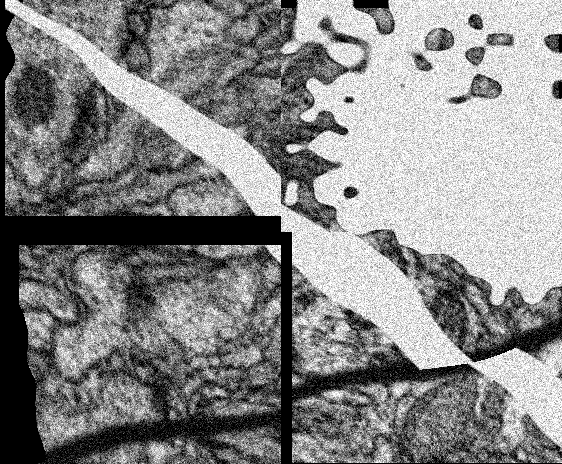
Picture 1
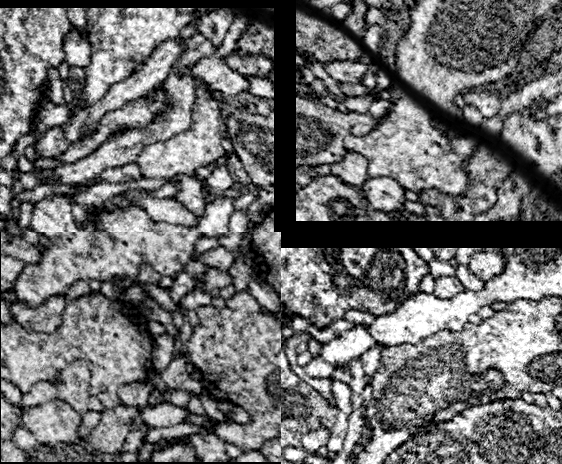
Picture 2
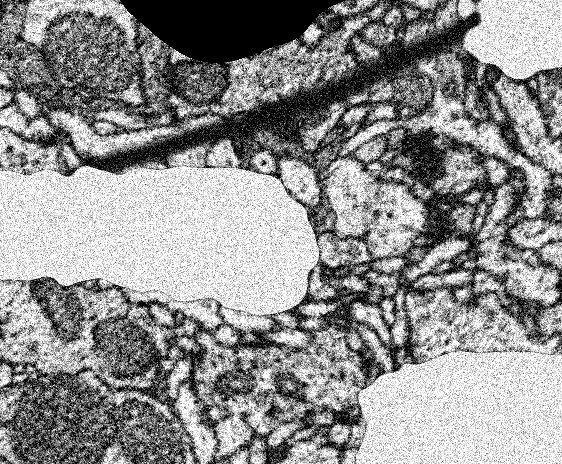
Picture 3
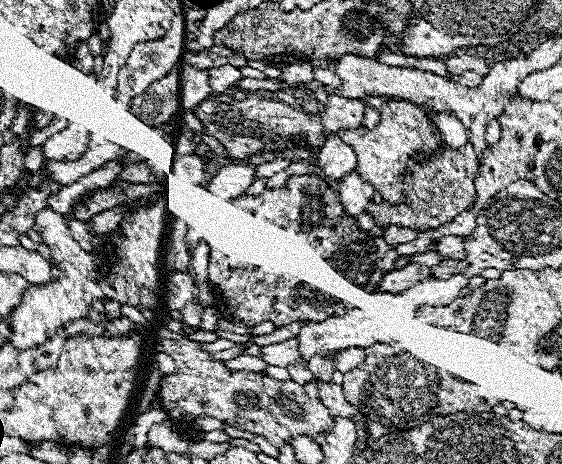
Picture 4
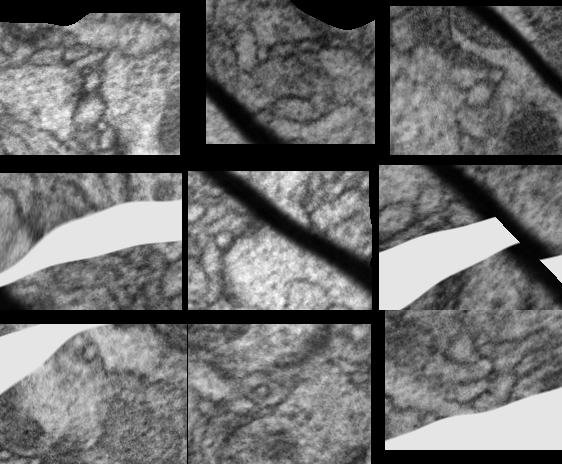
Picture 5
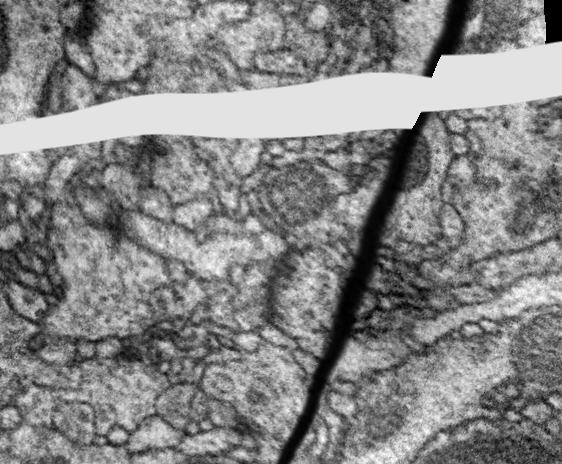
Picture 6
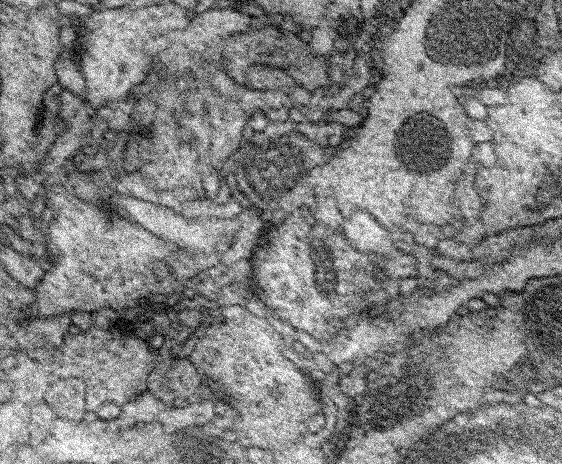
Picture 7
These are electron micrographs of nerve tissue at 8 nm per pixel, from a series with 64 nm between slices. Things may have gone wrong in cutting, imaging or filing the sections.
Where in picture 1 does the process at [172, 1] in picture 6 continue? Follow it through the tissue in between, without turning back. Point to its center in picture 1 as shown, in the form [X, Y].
[189, 30]

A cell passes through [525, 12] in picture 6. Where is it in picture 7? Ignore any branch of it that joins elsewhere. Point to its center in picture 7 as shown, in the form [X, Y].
[546, 20]

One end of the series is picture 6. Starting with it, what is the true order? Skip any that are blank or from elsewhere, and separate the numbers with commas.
6, 7, 5, 2, 1, 4, 3

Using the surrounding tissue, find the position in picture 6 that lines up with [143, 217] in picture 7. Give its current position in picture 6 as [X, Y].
[152, 238]

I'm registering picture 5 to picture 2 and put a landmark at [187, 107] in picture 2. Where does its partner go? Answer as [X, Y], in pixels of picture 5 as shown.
[550, 174]

